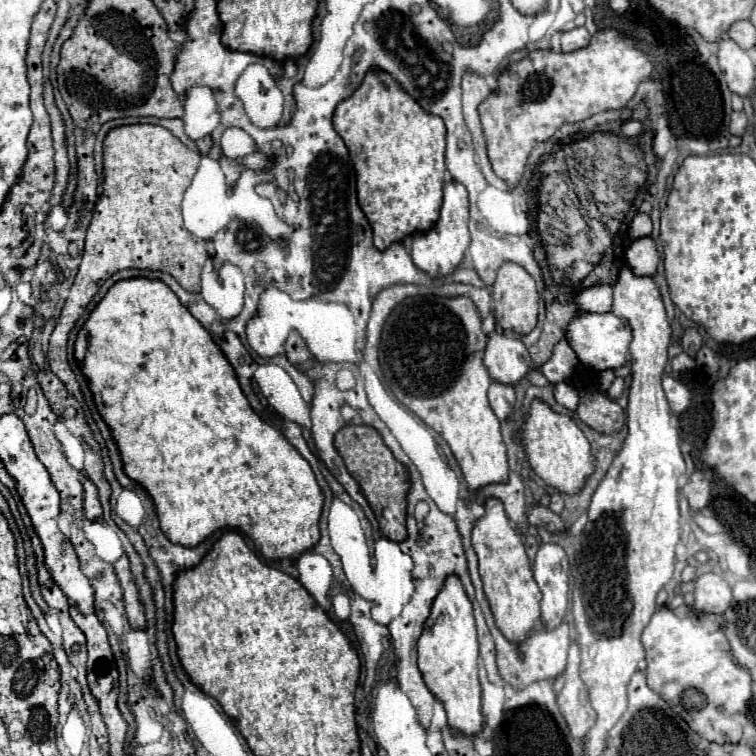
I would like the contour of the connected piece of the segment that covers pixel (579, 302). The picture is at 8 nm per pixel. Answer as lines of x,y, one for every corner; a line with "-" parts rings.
600,284
600,286
586,288
574,298
574,304
578,308
576,316
580,316
582,312
610,312
610,308
612,308
612,286

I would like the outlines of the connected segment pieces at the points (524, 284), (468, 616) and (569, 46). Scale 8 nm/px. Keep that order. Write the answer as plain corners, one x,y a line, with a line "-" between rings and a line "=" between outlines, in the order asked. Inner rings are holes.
506,262
500,266
496,282
494,282
494,300
492,300
492,312
496,316
496,324
504,332
514,332
514,334
528,334
534,330
538,322
538,292
536,292
536,282
534,278
518,264
=
448,576
442,592
436,596
432,614
418,640
418,666
428,690
444,704
448,726
462,736
482,732
482,688
478,678
478,638
472,616
472,604
458,576
=
574,28
574,30
564,32
560,42
562,42
564,52
574,52
574,50
586,48
586,44
590,44
590,32
586,28

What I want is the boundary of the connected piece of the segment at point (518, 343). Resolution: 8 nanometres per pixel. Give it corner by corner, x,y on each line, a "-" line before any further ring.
496,330
488,338
484,366
492,380
516,386
528,372
536,370
528,356
528,348
520,338
506,338
500,330

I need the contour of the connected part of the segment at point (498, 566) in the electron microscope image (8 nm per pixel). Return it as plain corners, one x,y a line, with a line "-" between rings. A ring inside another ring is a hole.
490,498
484,504
484,508
486,508
486,516
474,524
474,532
472,532
472,548
478,556
484,594
486,600
490,602
492,614
504,638
510,640
512,644
522,644
540,620
542,592
532,576
530,560
526,556
522,538
516,532
516,528
512,528
502,502

